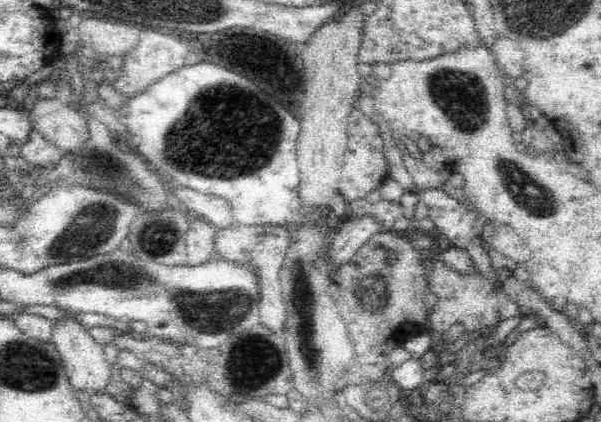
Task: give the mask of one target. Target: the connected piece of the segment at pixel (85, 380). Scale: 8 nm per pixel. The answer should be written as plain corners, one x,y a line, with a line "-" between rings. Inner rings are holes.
74,316
62,317
52,321
51,340
67,371
69,384
73,388
73,392
85,390
89,396
94,392
105,392
106,386
112,377
110,364
106,362
104,347
96,342
89,332
87,327
75,320

